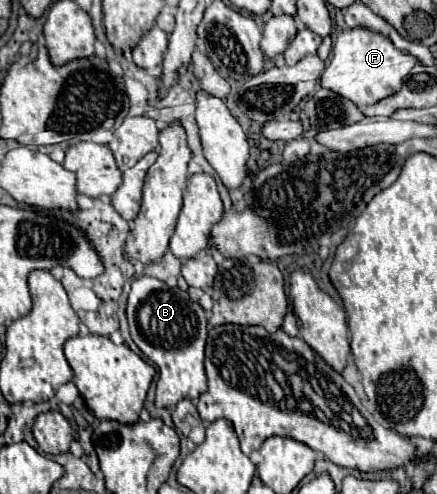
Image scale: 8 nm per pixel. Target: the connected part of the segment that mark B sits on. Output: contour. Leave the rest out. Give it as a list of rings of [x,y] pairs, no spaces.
[[[136,278],[128,296],[128,324],[134,344],[142,354],[158,366],[156,382],[156,408],[174,410],[184,398],[196,400],[206,392],[204,372],[204,346],[208,336],[208,318],[200,304],[192,302],[188,292],[168,288],[158,278]]]

